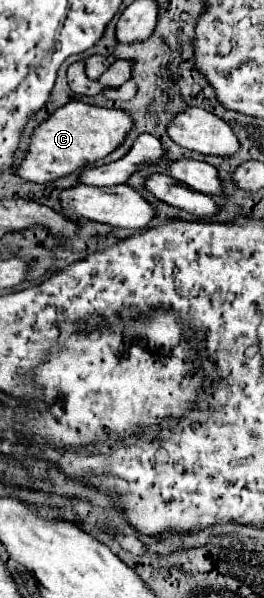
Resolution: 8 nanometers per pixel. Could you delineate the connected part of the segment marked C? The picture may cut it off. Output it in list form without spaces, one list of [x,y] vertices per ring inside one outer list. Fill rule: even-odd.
[[[70,101],[64,107],[56,109],[32,135],[30,151],[24,163],[16,169],[24,181],[32,183],[52,183],[60,177],[66,177],[74,171],[84,169],[88,163],[94,163],[118,149],[128,133],[134,129],[132,115],[122,109],[108,109],[86,105],[82,101]]]

